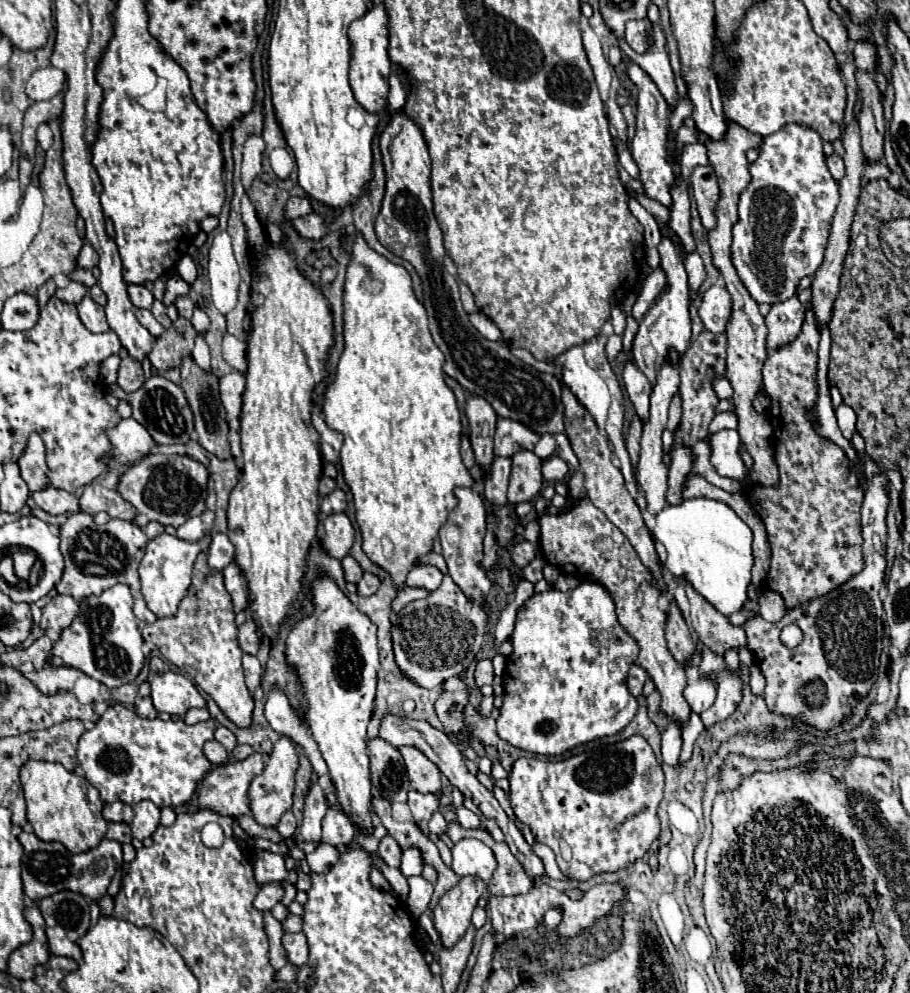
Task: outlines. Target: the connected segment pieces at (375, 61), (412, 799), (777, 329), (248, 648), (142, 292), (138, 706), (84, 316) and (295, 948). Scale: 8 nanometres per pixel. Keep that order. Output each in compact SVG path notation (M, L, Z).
M375 4L365 12L365 16L357 18L349 26L349 42L351 42L351 68L349 68L349 84L355 94L355 100L367 112L383 112L389 96L389 76L391 62L387 56L389 48L389 14L383 4Z
M411 790L407 804L411 808L413 820L419 826L427 824L431 820L431 816L439 810L439 798L437 798L437 794L419 794L419 792Z
M793 296L787 302L773 304L769 314L765 316L767 324L767 352L773 352L777 344L785 344L785 340L793 340L797 336L797 328L801 328L801 316L805 316L805 306Z
M247 618L241 626L239 626L239 646L243 652L247 654L257 654L259 650L259 636L255 632L255 624L251 618Z
M139 284L129 286L129 298L137 308L151 308L151 304L155 300L153 294L145 286L139 286Z
M139 698L135 702L135 712L141 716L141 718L157 718L157 710L153 708L151 704L151 698Z
M85 296L79 304L77 304L77 312L79 312L79 318L83 322L83 326L89 330L89 332L107 332L109 330L109 324L105 320L105 310L103 306L99 306L97 302L93 302L91 296Z
M283 932L283 952L285 952L287 962L299 970L309 958L309 948L307 948L305 936L301 932L299 934Z

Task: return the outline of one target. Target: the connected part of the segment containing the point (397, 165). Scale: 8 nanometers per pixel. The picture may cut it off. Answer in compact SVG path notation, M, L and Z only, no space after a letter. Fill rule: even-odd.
M393 112L389 126L381 134L381 154L385 166L385 198L375 222L379 242L395 256L411 262L423 284L423 306L435 344L445 354L443 372L455 378L471 396L489 400L497 416L517 420L529 430L543 434L565 432L565 408L561 402L561 382L557 376L539 372L511 354L505 342L491 342L469 322L459 300L459 284L445 266L443 234L433 214L431 158L421 130L403 114Z

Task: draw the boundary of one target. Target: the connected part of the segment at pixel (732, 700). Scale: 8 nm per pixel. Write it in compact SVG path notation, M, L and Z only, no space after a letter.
M725 670L719 674L719 684L717 684L717 700L715 704L701 714L701 720L705 728L711 728L713 724L729 718L737 704L741 700L741 678L737 672Z

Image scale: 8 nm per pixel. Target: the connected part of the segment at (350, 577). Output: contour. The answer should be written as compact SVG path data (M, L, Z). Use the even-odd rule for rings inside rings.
M345 556L341 560L341 566L343 566L343 574L345 574L345 580L347 582L359 582L361 580L363 570L361 570L361 566L351 556Z

